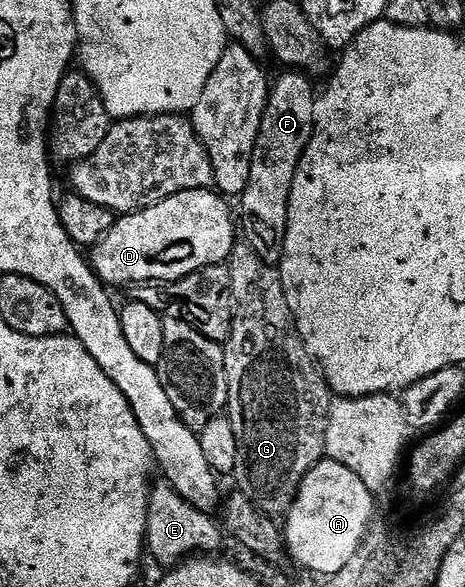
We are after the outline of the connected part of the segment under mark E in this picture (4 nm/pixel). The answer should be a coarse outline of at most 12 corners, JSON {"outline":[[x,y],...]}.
{"outline":[[170,485],[152,486],[148,556],[176,567],[216,554],[222,526]]}

